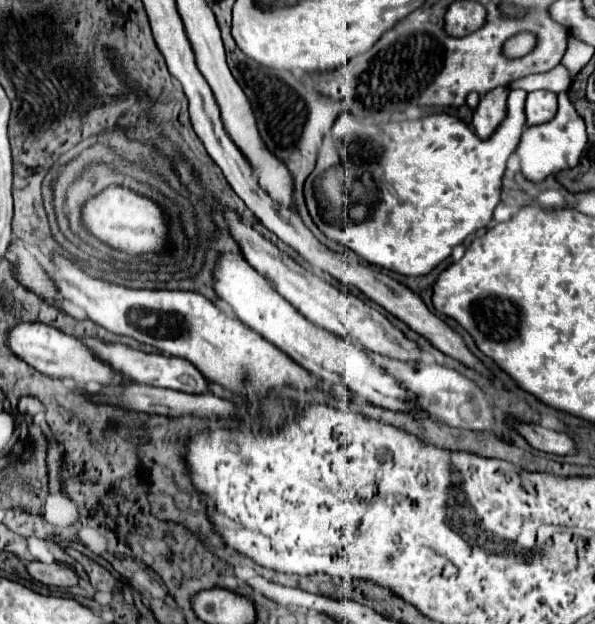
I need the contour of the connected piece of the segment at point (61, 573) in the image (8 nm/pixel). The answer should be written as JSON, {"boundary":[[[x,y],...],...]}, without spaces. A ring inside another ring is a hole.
{"boundary":[[[32,561],[28,563],[28,573],[44,583],[44,585],[52,585],[52,587],[74,587],[78,585],[80,577],[76,575],[76,571],[70,571],[70,567],[66,567],[64,563],[40,563],[40,561]]]}

